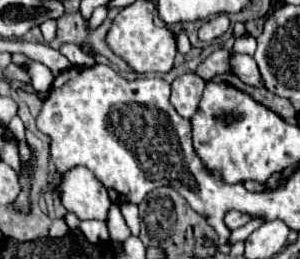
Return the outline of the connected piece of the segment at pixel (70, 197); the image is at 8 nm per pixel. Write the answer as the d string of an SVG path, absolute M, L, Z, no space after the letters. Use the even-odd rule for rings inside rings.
M72 167L62 173L56 193L62 205L76 213L78 219L106 219L110 197L104 185L88 167Z

